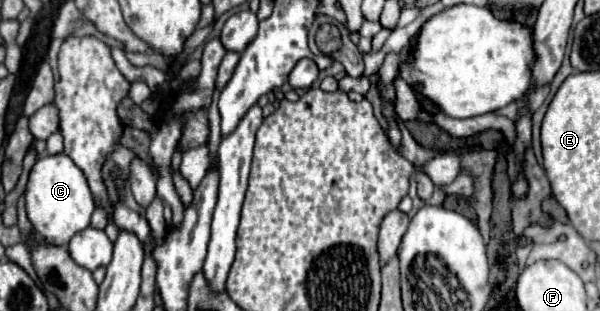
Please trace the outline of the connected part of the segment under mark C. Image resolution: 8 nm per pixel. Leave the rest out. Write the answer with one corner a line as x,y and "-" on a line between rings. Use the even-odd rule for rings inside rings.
38,155
26,185
26,211
28,219
48,243
68,245
74,233
86,229
90,225
90,217
94,211
94,197
90,193
88,181
84,173
76,167
76,163
64,155

